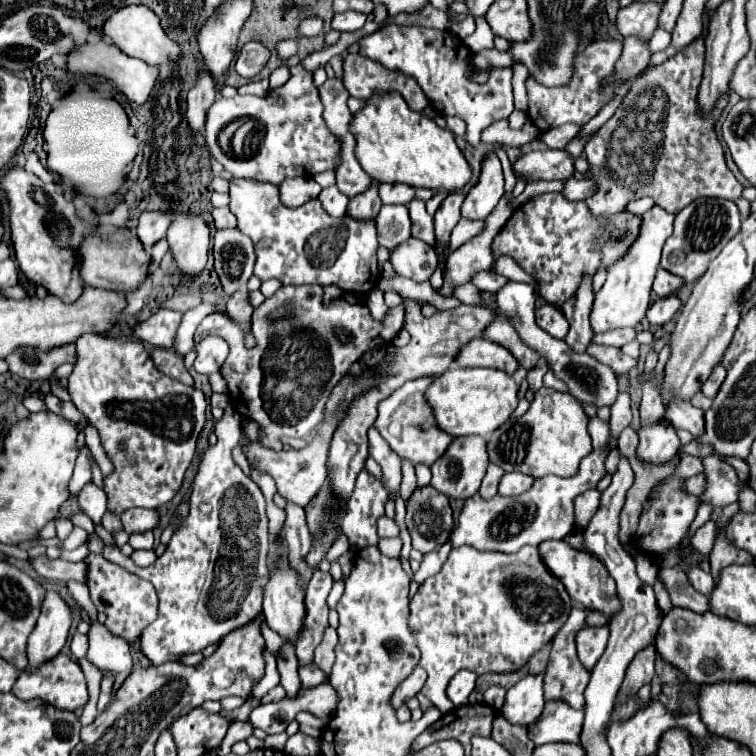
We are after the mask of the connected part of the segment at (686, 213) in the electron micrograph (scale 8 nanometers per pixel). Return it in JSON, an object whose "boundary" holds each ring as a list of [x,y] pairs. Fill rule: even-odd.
{"boundary":[[[702,197],[684,207],[674,219],[674,233],[666,241],[660,267],[682,277],[686,283],[698,281],[712,259],[718,257],[722,247],[740,231],[740,215],[734,201]]]}

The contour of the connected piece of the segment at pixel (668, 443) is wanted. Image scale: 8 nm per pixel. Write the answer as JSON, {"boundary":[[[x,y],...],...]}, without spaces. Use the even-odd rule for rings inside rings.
{"boundary":[[[660,419],[652,425],[642,425],[638,435],[640,435],[638,455],[644,461],[664,463],[678,453],[680,439],[678,439],[676,427],[670,423],[670,419]]]}

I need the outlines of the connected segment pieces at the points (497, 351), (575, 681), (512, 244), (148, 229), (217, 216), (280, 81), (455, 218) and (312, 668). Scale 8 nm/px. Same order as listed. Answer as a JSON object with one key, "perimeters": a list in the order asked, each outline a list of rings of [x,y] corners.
{"perimeters":[[[[482,337],[470,341],[462,353],[458,355],[458,365],[462,367],[490,367],[490,369],[498,369],[504,371],[506,375],[514,375],[518,371],[518,361],[514,359],[514,355],[504,349],[498,343],[486,341]]],[[[574,605],[570,611],[570,619],[566,621],[566,625],[562,627],[562,631],[558,631],[558,635],[552,639],[552,653],[550,653],[550,663],[544,671],[544,699],[564,699],[566,703],[570,703],[574,709],[582,709],[584,707],[584,689],[586,683],[590,681],[590,673],[582,667],[578,653],[576,653],[576,633],[584,627],[584,617],[586,617],[586,609],[580,605]]],[[[544,193],[520,205],[502,231],[494,237],[494,257],[510,255],[536,281],[536,293],[562,305],[574,295],[584,273],[596,273],[596,267],[608,267],[618,261],[638,237],[640,217],[622,211],[602,221],[590,215],[584,201],[568,201],[562,193]]],[[[144,211],[140,215],[140,223],[136,229],[136,235],[144,243],[146,249],[150,249],[156,241],[166,237],[166,229],[172,223],[172,211]]],[[[224,207],[224,209],[214,209],[212,215],[214,215],[214,221],[216,221],[216,229],[236,227],[236,217],[234,217],[234,213],[232,213],[228,207]]],[[[278,67],[278,69],[274,69],[274,71],[272,71],[272,75],[270,75],[270,87],[272,87],[272,89],[276,89],[276,87],[284,85],[284,83],[288,81],[288,77],[290,77],[288,67]]],[[[448,193],[442,205],[438,207],[434,215],[434,229],[436,229],[436,239],[442,243],[448,243],[452,229],[460,221],[460,207],[462,207],[464,195],[462,193]]],[[[306,665],[306,667],[300,667],[300,681],[302,681],[302,687],[314,687],[326,681],[326,673],[320,671],[316,665]]]]}

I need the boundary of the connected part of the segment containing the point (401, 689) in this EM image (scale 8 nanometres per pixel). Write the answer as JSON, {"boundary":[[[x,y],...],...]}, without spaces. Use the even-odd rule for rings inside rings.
{"boundary":[[[416,667],[416,669],[412,671],[412,675],[406,677],[406,679],[402,681],[402,685],[398,685],[398,689],[394,691],[394,695],[392,695],[392,705],[394,705],[396,709],[402,707],[408,699],[412,699],[412,697],[416,697],[416,695],[420,693],[420,689],[424,687],[424,683],[426,683],[426,671],[424,671],[422,667]]]}

